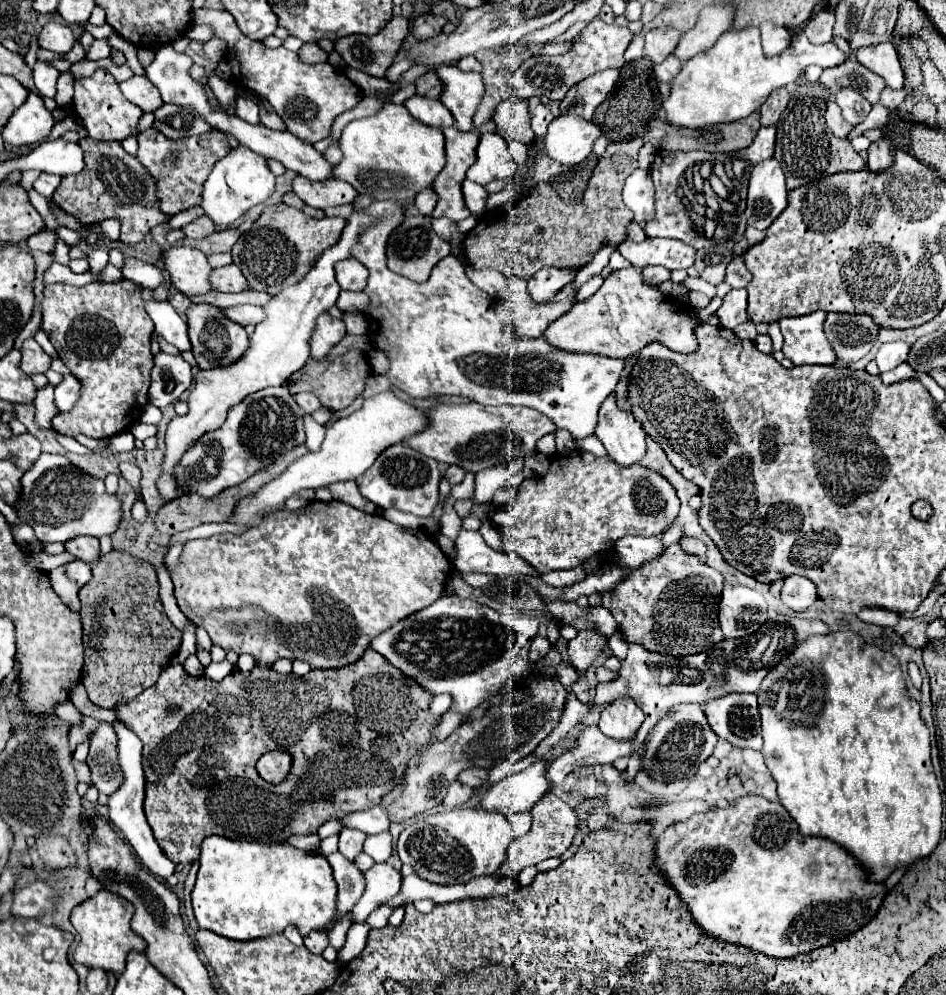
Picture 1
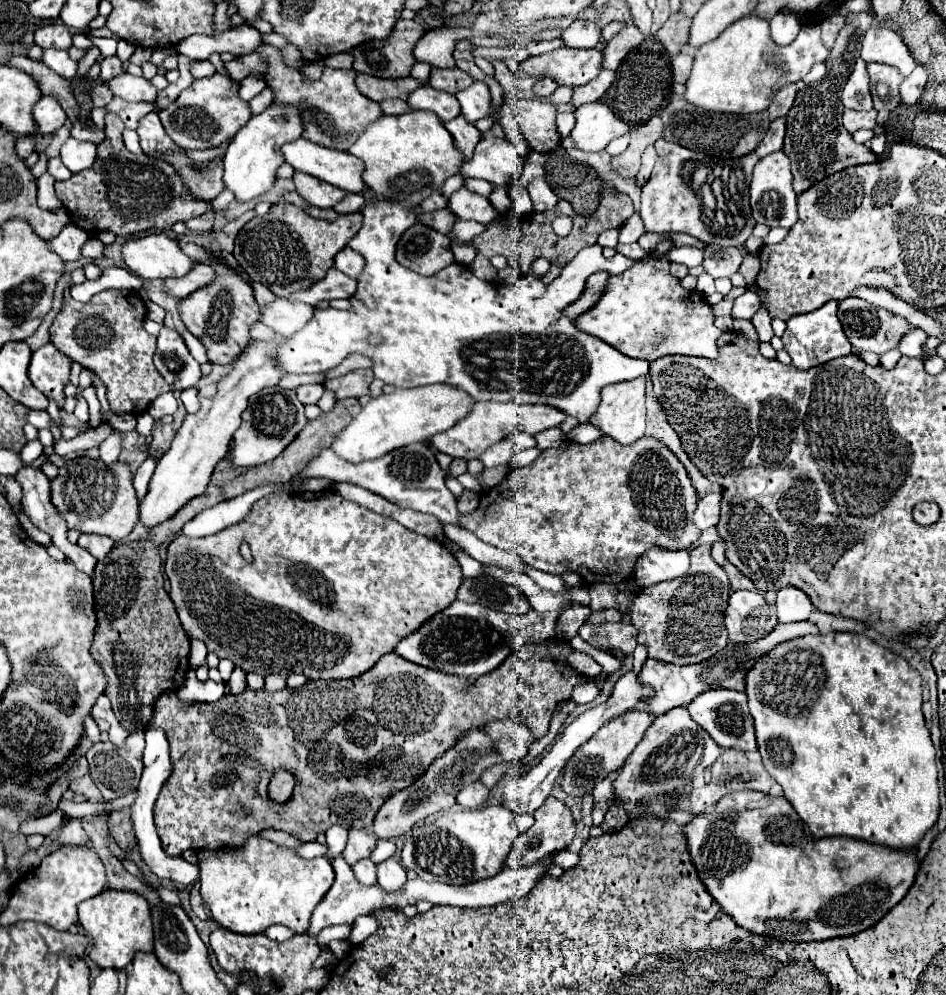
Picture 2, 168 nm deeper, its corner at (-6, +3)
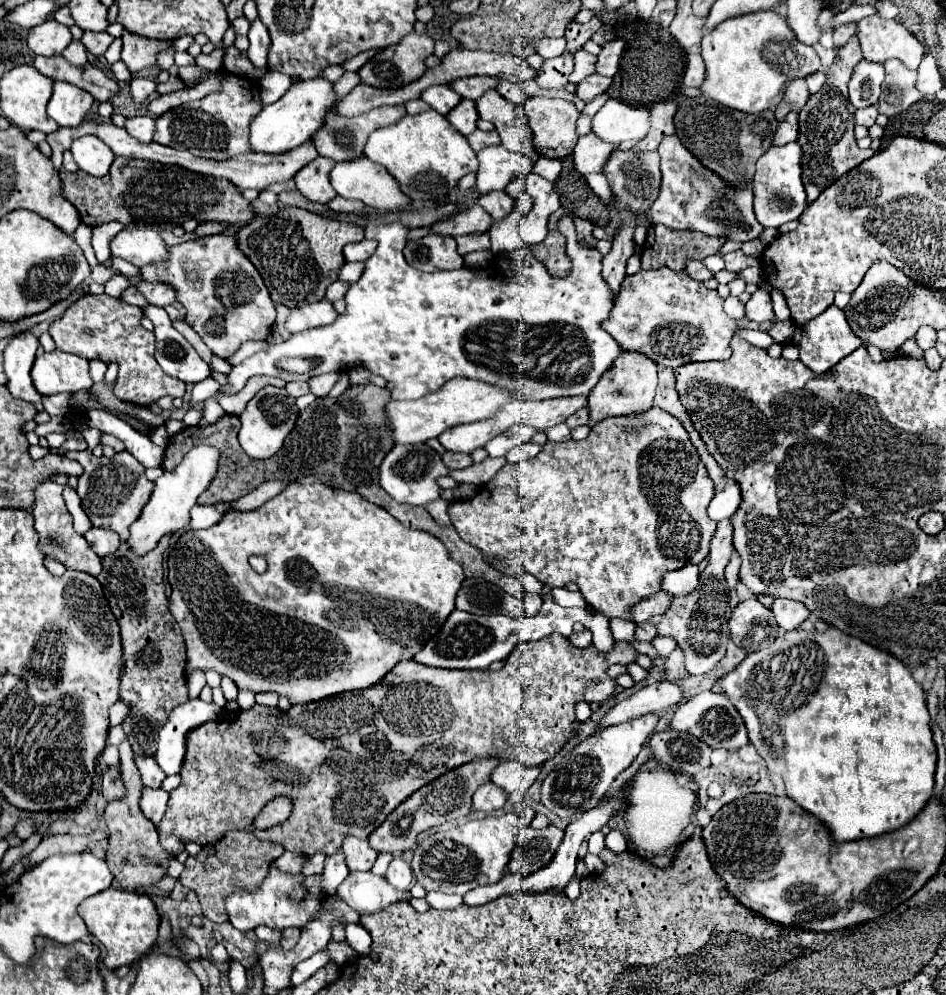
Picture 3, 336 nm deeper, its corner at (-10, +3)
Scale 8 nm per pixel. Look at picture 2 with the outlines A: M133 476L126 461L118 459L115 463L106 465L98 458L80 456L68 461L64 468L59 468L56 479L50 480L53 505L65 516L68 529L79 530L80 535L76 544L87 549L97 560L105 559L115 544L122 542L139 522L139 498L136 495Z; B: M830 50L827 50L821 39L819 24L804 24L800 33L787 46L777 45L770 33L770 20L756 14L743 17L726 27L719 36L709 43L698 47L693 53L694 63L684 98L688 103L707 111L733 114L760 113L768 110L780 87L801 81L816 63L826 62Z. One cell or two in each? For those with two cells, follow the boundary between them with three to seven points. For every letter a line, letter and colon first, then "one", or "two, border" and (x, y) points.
A: two, border (80, 534), (82, 532), (102, 534), (116, 542)
B: one

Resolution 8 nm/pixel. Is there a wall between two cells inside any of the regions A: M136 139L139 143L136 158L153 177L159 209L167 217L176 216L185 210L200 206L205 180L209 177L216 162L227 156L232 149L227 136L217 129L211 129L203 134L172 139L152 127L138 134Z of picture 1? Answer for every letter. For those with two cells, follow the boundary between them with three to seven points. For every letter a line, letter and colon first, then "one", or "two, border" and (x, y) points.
A: one

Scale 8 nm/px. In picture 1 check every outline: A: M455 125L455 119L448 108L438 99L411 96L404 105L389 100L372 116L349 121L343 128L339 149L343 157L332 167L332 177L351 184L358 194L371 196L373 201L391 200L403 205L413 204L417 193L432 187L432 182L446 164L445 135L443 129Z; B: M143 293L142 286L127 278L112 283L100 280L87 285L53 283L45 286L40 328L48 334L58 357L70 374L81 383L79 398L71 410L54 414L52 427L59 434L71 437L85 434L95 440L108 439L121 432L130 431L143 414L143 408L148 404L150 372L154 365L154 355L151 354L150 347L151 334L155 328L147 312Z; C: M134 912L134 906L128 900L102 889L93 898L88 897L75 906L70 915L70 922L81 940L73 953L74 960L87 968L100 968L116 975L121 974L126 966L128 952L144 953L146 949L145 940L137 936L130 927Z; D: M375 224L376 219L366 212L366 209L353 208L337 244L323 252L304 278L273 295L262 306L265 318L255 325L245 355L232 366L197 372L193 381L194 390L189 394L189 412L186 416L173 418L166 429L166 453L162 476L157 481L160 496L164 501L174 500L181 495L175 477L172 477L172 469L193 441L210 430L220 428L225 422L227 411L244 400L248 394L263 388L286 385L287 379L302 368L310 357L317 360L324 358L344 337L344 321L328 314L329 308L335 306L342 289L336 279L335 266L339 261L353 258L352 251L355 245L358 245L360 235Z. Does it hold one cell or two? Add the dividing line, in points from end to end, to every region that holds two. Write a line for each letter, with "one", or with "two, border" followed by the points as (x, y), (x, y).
A: two, border (403, 105), (416, 119), (442, 131)
B: one
C: one
D: two, border (327, 314), (323, 313), (317, 319), (309, 343), (310, 356)

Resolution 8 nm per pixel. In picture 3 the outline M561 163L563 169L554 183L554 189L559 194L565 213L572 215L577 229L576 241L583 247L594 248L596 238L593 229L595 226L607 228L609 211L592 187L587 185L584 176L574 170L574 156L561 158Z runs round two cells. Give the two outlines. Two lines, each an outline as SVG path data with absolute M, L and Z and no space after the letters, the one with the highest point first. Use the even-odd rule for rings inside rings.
M574 156L561 158L561 175L554 183L565 213L590 220L596 226L607 228L610 222L609 211L605 204L587 185L584 176L574 170Z
M572 215L572 218L577 229L576 241L580 242L583 247L594 248L596 245L596 238L593 235L593 229L595 229L596 225L590 222L590 220L580 219L580 217L574 215Z

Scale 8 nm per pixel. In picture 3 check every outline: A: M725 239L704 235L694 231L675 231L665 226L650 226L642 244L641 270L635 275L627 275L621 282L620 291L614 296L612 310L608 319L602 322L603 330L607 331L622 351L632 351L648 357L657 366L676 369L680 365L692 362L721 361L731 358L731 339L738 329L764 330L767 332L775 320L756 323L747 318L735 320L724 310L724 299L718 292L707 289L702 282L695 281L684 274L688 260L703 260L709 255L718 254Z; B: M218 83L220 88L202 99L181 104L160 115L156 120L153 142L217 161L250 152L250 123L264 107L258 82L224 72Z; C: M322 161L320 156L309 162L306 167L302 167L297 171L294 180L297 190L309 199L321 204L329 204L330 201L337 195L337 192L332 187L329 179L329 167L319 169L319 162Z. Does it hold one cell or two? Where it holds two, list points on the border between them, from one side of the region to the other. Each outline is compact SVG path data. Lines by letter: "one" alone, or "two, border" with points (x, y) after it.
A: two, border (642, 268), (649, 269), (668, 266), (675, 270), (683, 270)
B: one
C: one

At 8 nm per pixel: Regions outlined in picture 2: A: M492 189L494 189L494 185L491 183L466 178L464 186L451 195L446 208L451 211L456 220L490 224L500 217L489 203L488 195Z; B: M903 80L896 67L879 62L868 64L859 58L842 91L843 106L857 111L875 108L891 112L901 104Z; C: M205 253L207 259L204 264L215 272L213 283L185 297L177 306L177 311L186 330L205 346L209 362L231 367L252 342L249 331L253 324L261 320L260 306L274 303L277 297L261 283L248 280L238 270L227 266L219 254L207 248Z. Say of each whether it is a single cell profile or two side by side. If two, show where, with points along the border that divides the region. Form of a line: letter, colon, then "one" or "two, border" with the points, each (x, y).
A: two, border (463, 186), (468, 190), (487, 197)
B: two, border (867, 63), (865, 68), (868, 73), (873, 108)
C: two, border (250, 280), (253, 296), (260, 305)

